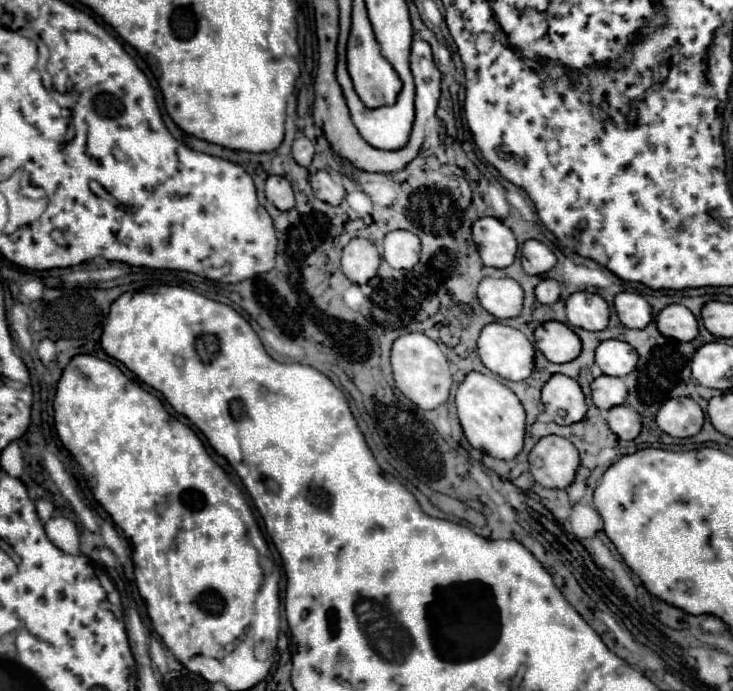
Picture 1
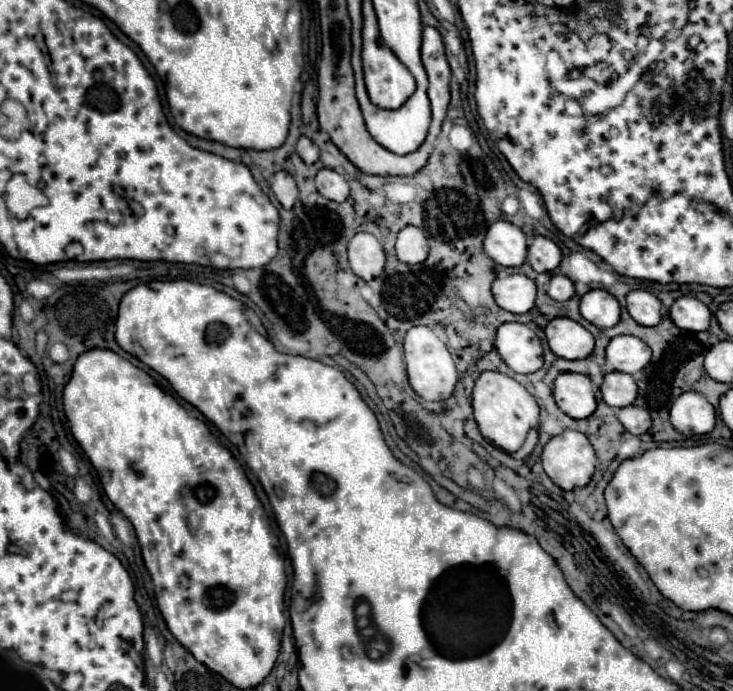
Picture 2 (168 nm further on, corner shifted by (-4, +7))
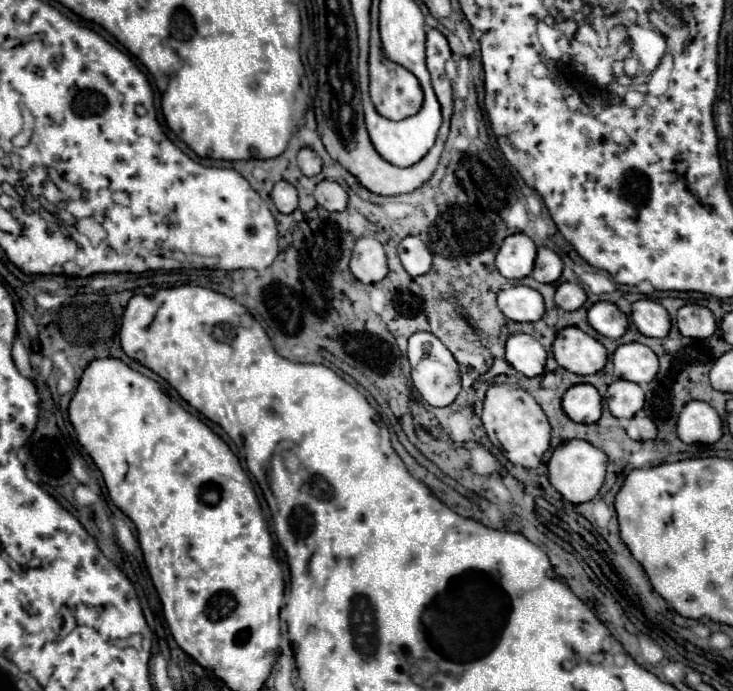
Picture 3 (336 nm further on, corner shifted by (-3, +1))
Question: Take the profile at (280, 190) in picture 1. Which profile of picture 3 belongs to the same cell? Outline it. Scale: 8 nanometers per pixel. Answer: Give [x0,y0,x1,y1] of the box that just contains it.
[272,181,298,213]

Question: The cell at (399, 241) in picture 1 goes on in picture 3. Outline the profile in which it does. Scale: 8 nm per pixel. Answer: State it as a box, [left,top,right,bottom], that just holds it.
[398,235,432,277]

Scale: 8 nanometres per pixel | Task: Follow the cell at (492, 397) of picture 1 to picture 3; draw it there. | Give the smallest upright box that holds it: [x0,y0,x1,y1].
[482,385,550,469]

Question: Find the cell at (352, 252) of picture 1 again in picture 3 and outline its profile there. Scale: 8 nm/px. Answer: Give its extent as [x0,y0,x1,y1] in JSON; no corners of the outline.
[350,237,388,285]

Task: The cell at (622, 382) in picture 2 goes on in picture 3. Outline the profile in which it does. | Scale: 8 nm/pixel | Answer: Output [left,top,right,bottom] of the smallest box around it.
[606,379,644,419]

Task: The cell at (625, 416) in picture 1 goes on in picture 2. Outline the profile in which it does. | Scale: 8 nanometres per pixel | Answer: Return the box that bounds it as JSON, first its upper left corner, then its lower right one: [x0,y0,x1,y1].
[617,405,651,435]

